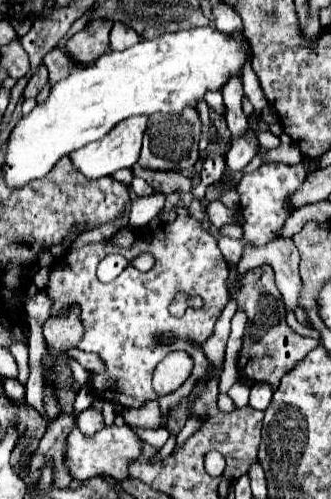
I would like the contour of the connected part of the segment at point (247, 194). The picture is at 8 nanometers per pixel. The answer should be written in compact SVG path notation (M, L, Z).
M270 163L270 165L258 167L252 173L242 175L242 179L236 183L236 191L240 193L240 207L242 207L242 217L244 217L244 225L242 225L244 237L242 239L230 239L230 237L218 239L218 247L230 265L242 257L244 243L266 245L272 239L276 239L276 231L280 229L282 221L286 221L286 217L290 217L290 213L294 211L288 205L288 195L292 193L292 189L298 189L298 185L302 185L302 179L306 177L308 177L308 171L302 163L296 167L282 165L282 163Z

